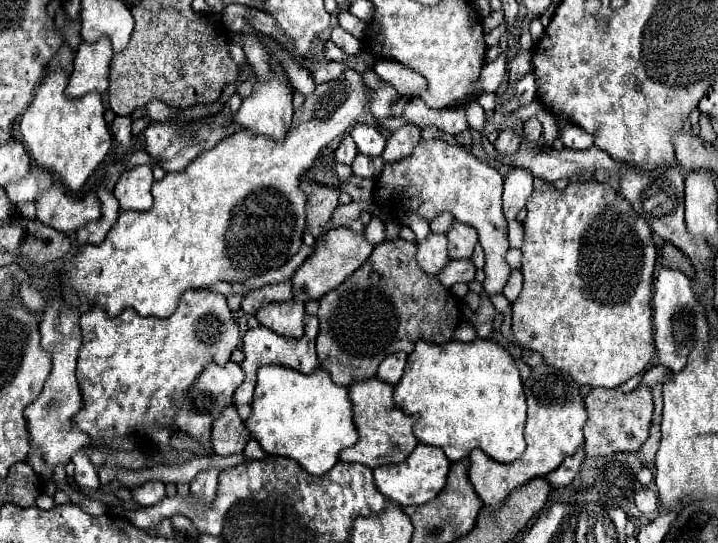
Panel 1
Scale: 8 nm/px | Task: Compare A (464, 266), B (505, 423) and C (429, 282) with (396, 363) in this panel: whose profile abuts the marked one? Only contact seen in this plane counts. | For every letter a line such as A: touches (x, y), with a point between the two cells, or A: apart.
A: apart
B: touches (403, 370)
C: touches (387, 356)

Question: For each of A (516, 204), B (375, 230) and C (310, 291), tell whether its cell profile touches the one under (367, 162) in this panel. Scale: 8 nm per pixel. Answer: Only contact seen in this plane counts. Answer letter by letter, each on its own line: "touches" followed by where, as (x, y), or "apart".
A: apart
B: apart
C: apart

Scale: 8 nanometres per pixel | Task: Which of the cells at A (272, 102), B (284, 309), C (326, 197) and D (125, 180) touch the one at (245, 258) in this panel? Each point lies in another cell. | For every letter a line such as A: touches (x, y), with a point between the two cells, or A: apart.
A: touches (284, 135)
B: apart
C: touches (305, 204)
D: touches (143, 210)

